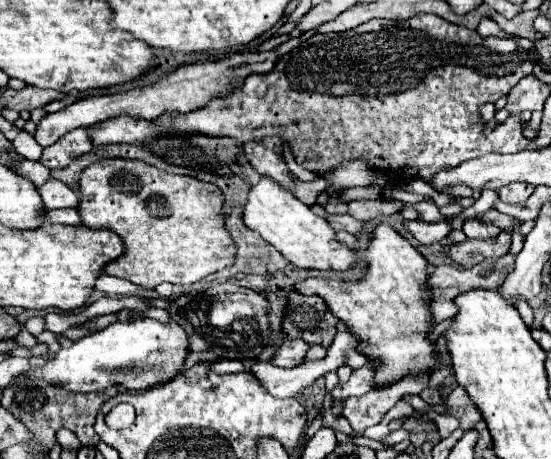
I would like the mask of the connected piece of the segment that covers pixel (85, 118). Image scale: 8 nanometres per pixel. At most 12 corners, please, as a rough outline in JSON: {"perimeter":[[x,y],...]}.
{"perimeter":[[274,52],[180,66],[154,84],[82,98],[38,124],[50,146],[74,128],[126,114],[154,120],[226,96]]}

